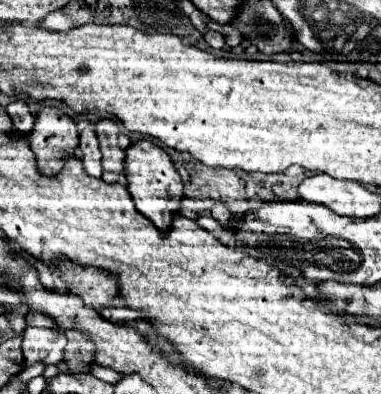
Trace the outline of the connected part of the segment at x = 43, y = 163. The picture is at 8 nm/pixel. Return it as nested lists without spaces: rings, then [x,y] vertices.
[[[43,107],[35,115],[29,143],[37,155],[41,171],[53,175],[61,169],[61,159],[73,155],[79,143],[79,131],[67,113],[57,107]]]

